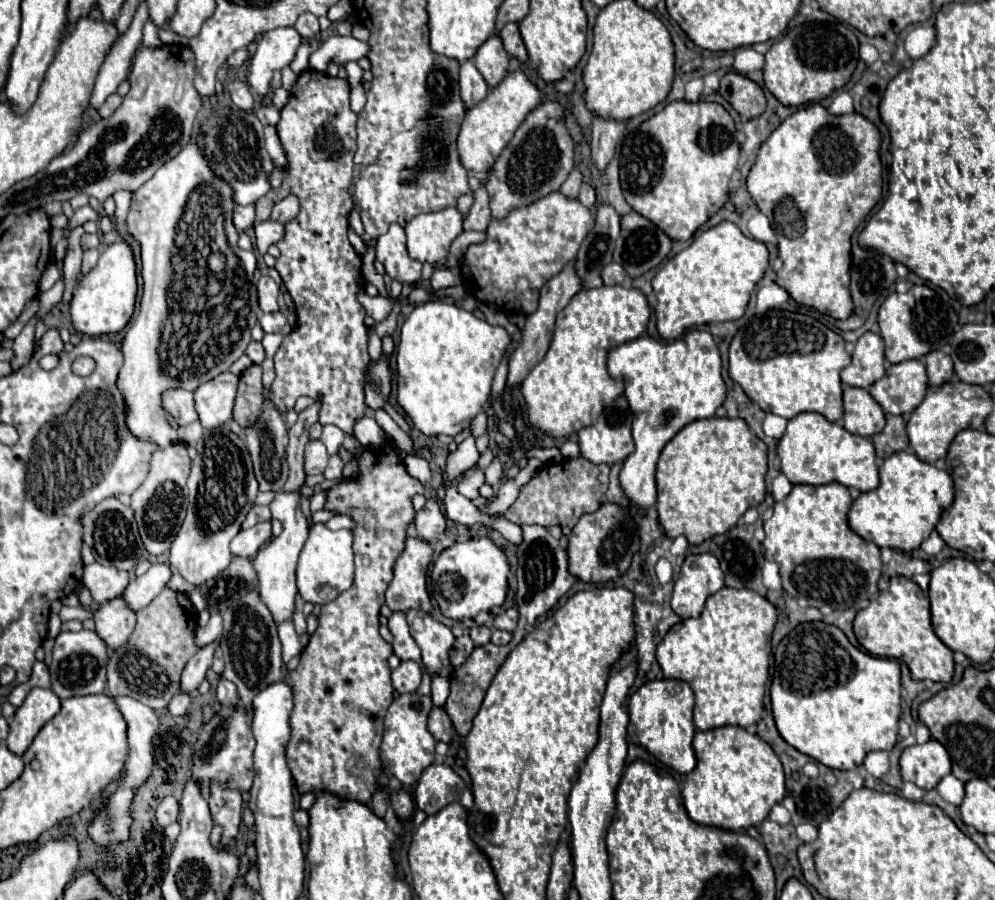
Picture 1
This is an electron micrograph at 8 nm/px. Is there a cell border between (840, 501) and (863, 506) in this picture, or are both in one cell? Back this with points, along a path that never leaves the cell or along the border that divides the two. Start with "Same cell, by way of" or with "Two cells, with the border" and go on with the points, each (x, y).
Two cells, with the border (853, 501), (848, 513), (849, 528), (857, 536), (861, 536), (863, 540), (874, 542), (880, 549)

